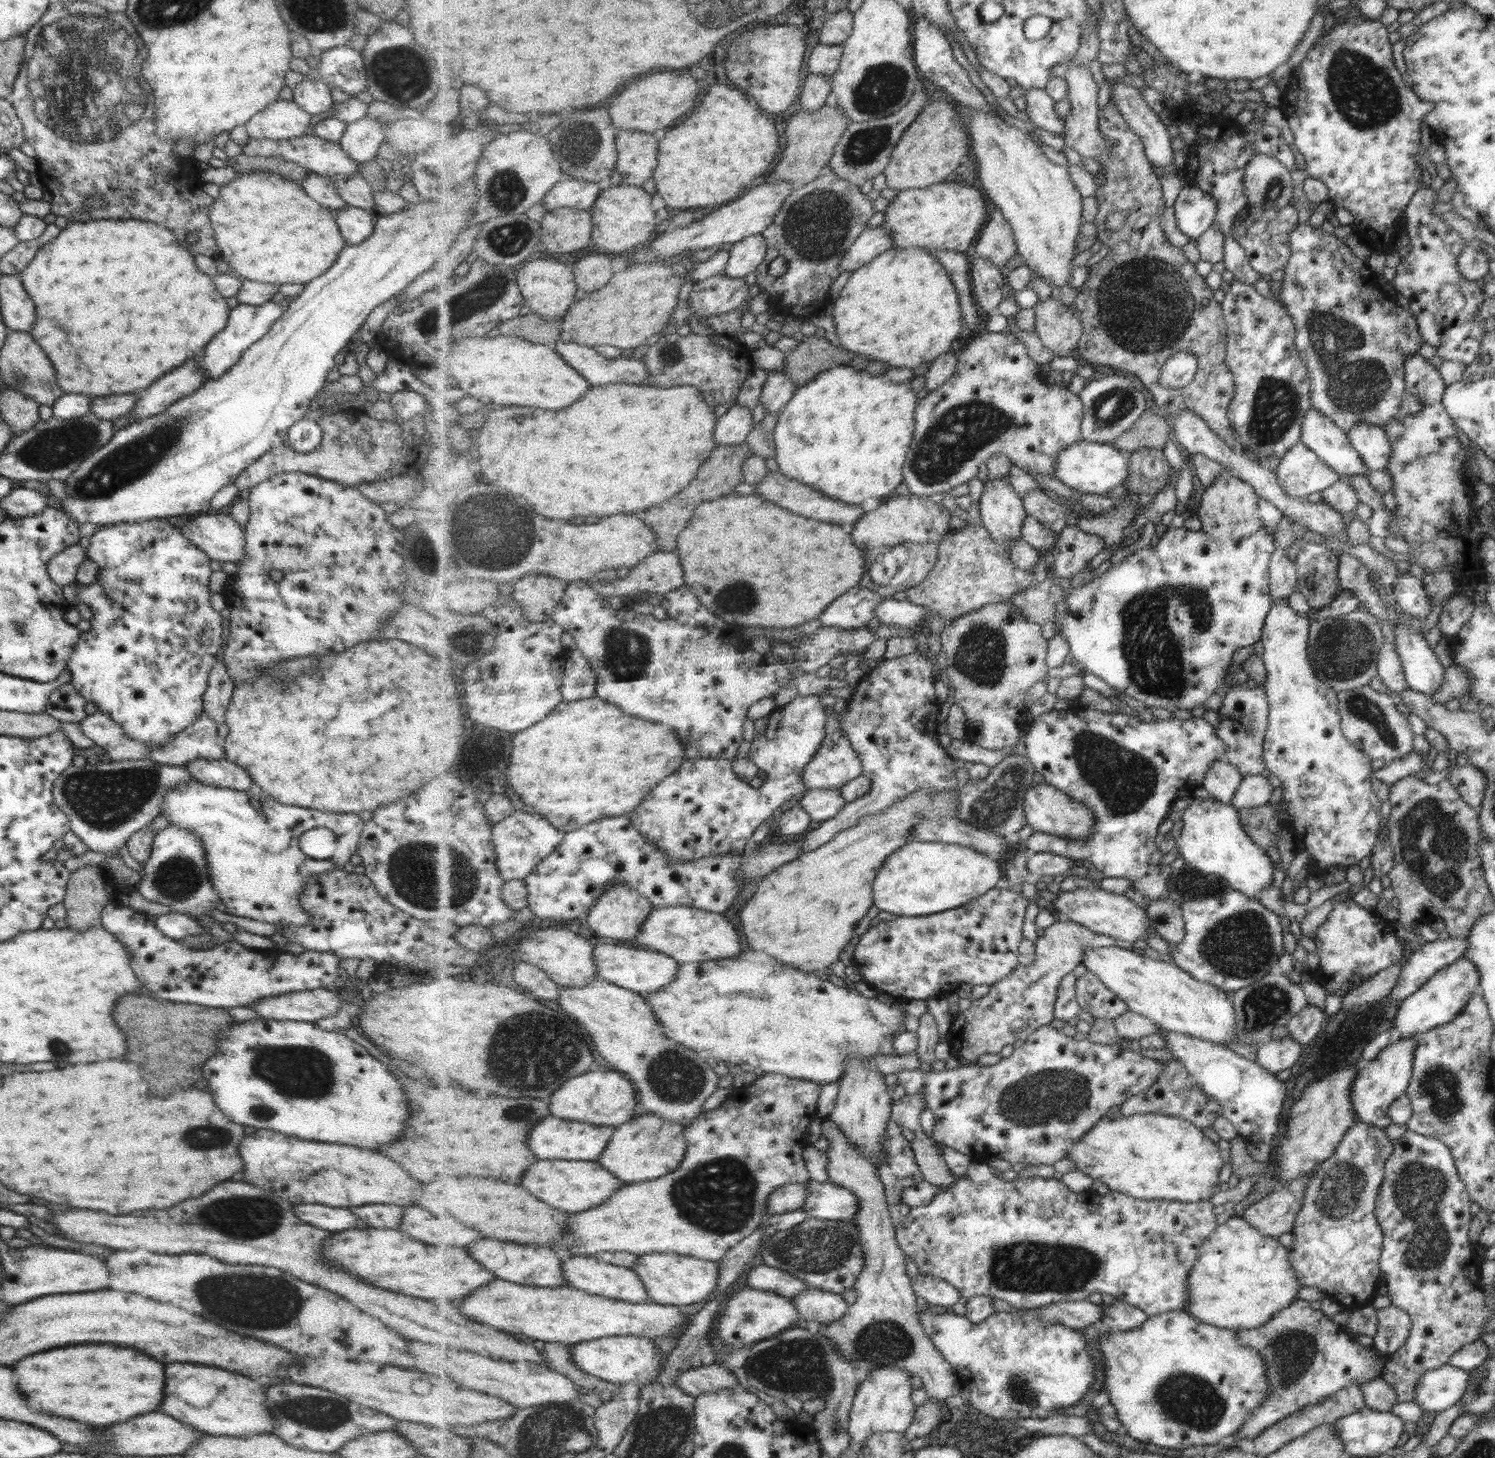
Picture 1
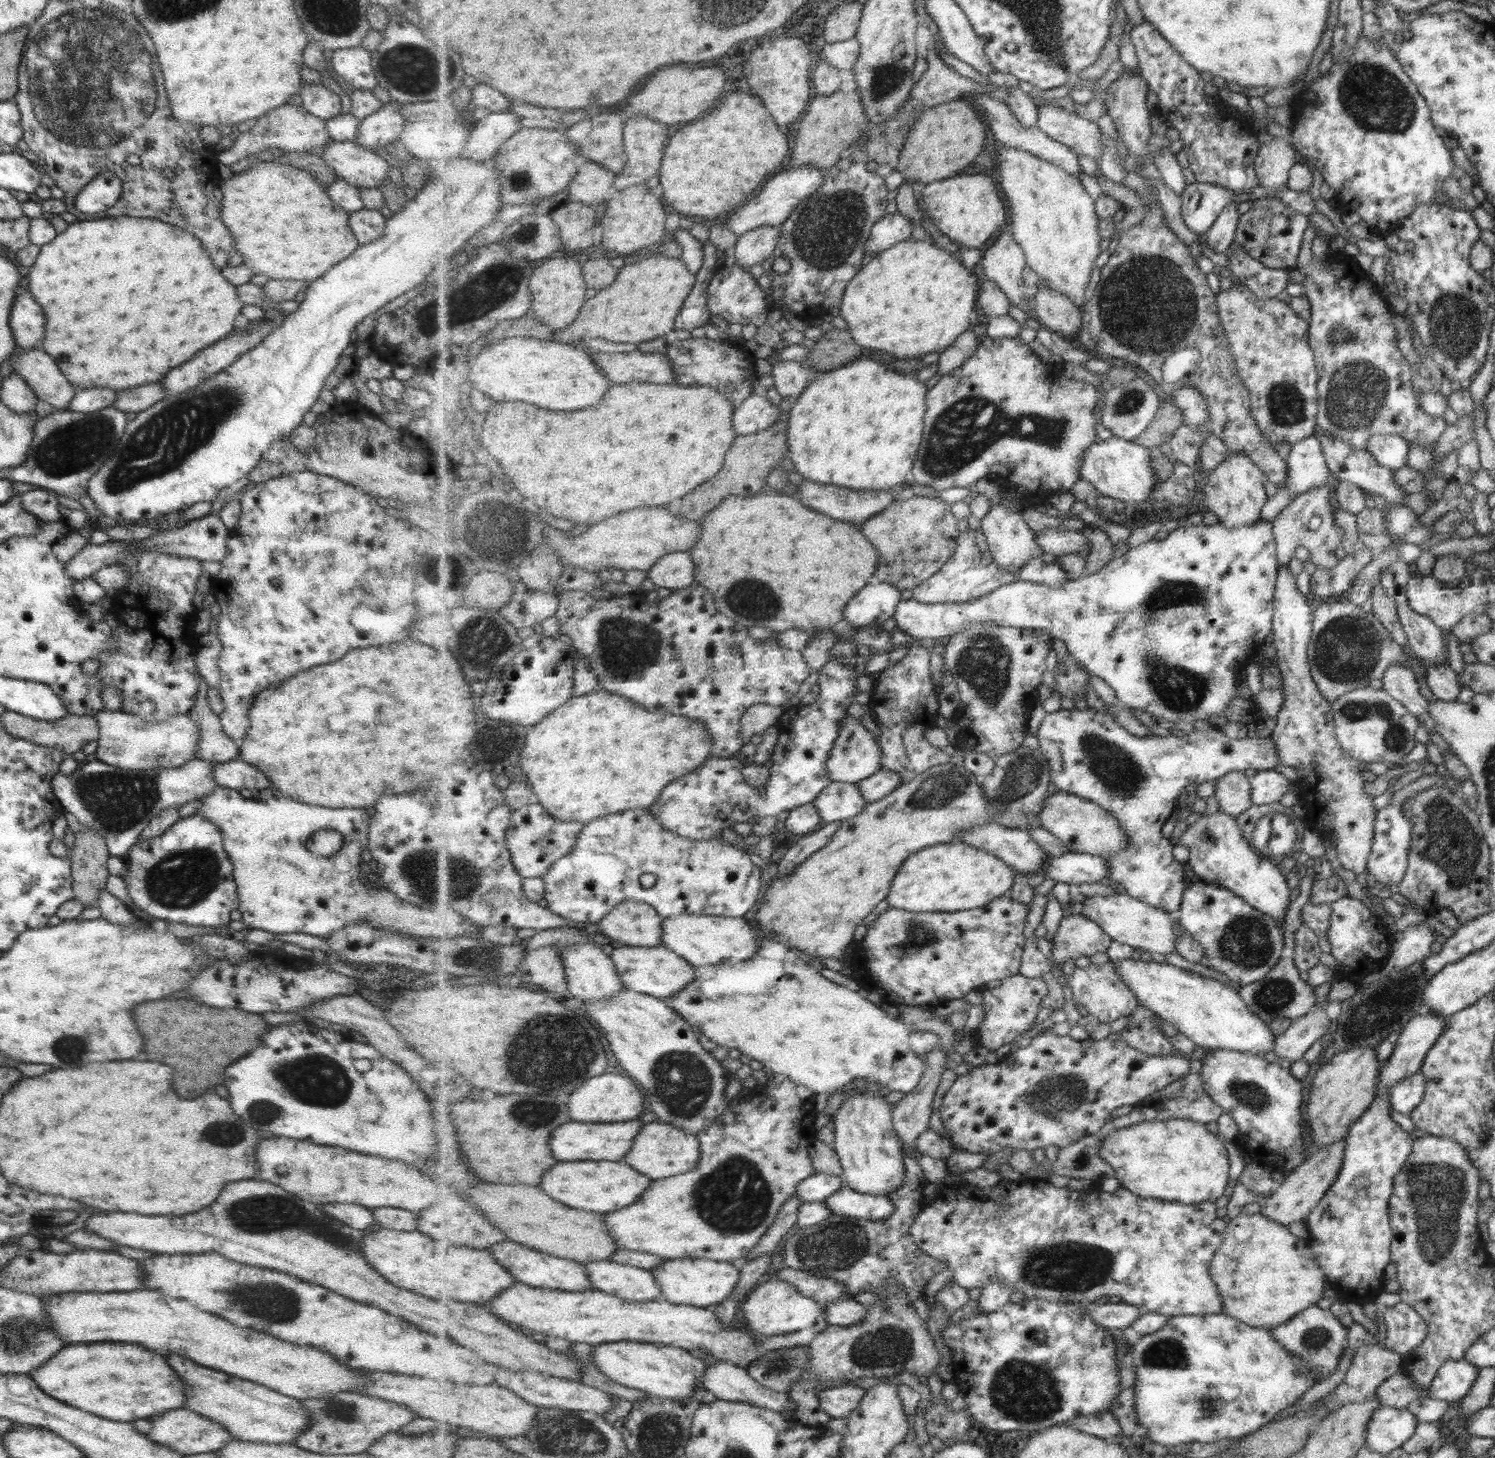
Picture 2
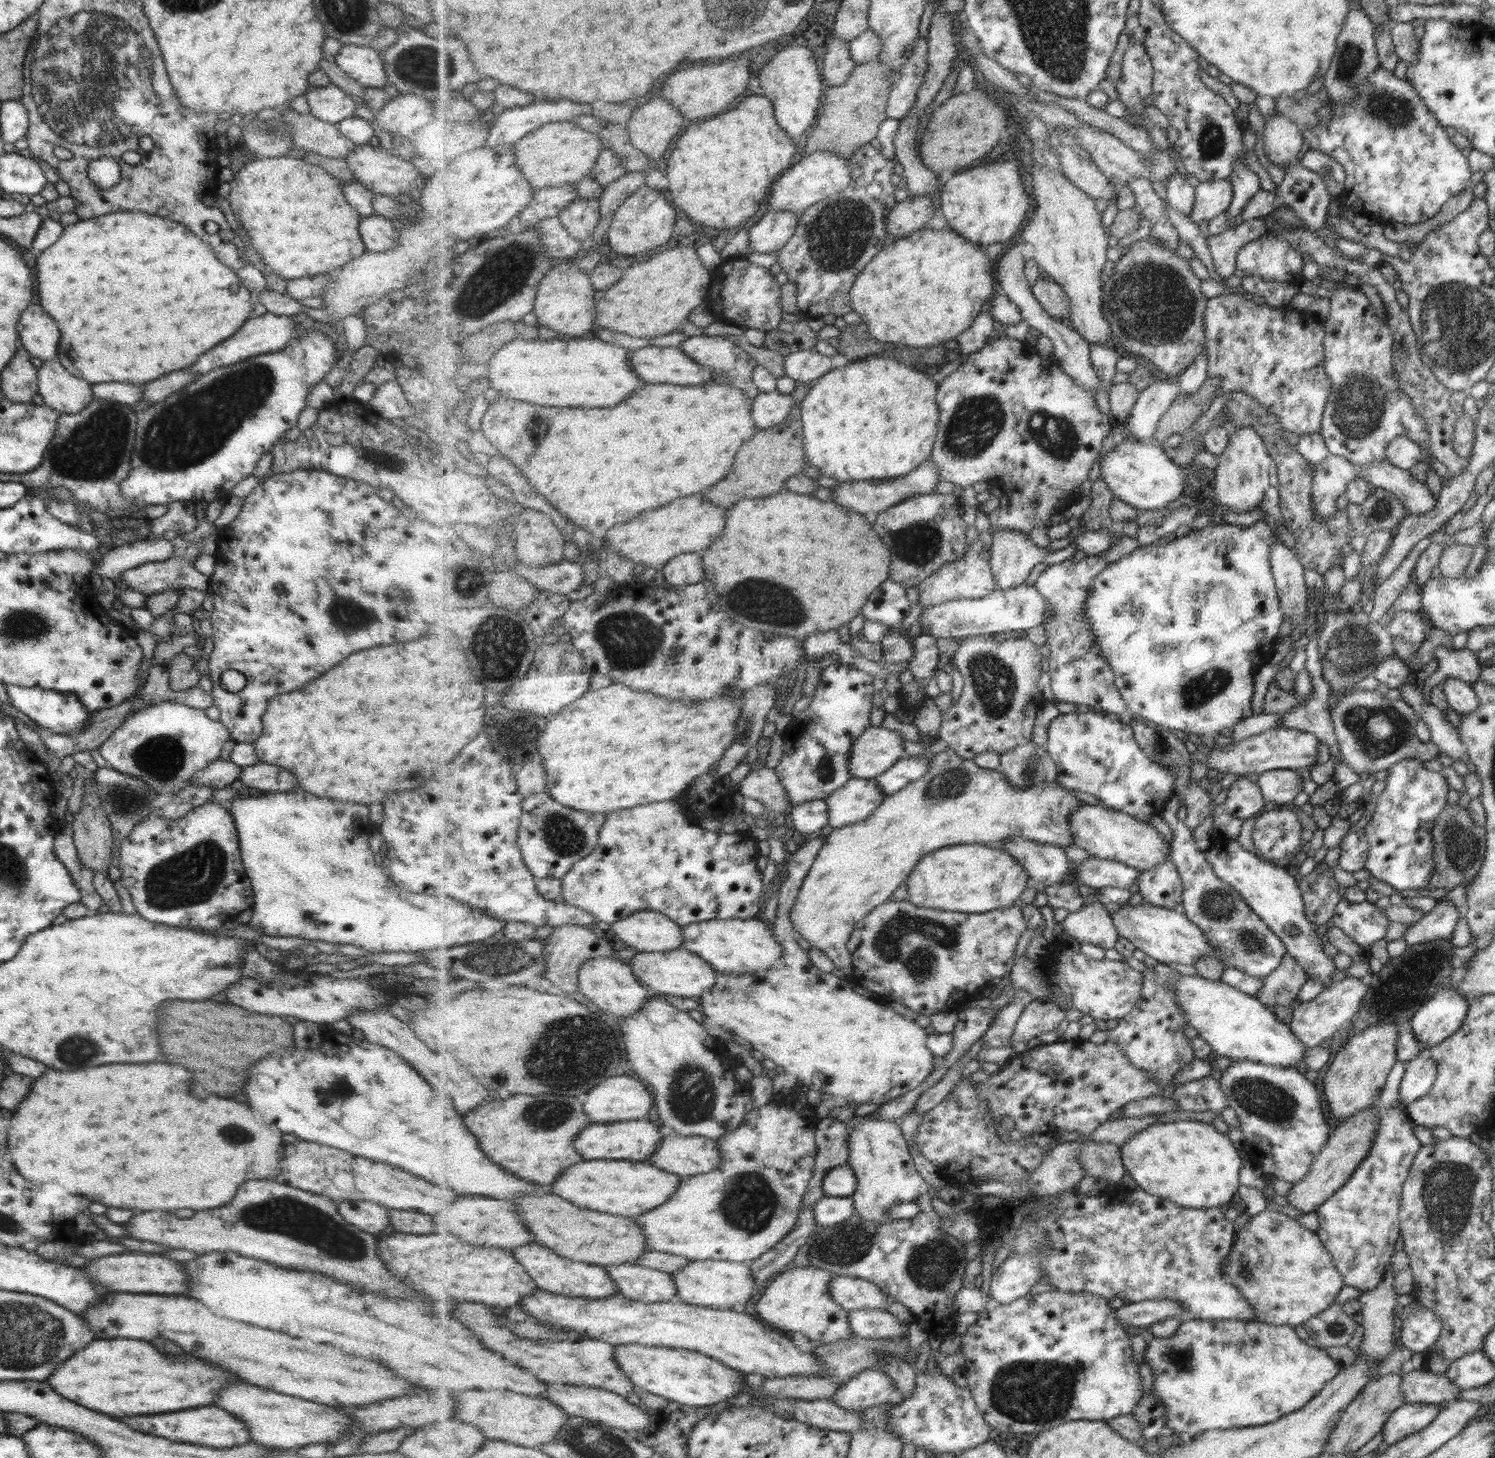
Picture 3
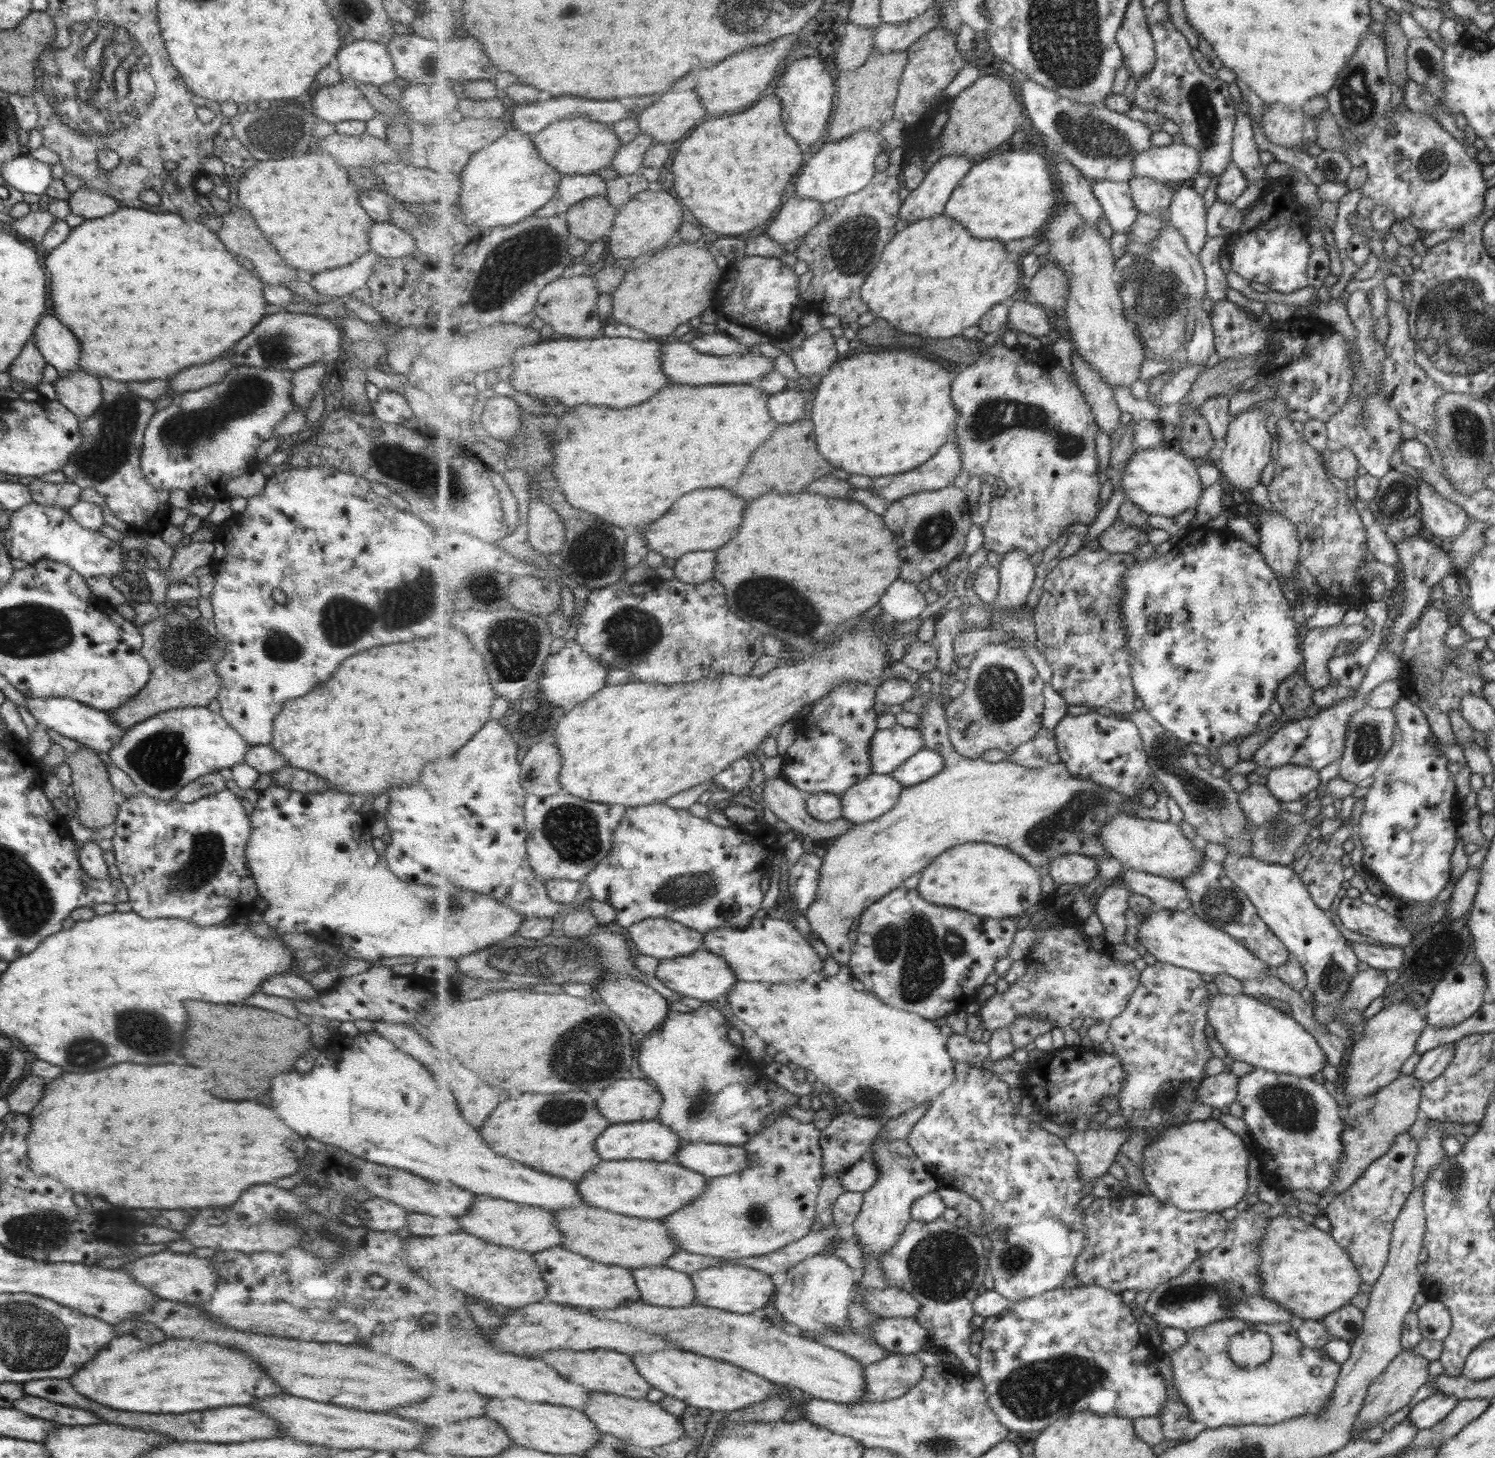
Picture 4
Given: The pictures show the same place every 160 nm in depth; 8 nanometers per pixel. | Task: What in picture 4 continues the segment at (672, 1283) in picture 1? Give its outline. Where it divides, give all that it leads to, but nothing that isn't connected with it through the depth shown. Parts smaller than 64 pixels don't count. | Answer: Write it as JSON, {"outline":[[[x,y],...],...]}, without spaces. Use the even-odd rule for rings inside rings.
{"outline":[[[721,1263],[697,1270],[690,1275],[696,1290],[695,1304],[717,1307],[717,1309],[733,1311],[737,1314],[759,1313],[765,1305],[771,1304],[778,1289],[771,1280],[771,1274],[737,1263]]]}

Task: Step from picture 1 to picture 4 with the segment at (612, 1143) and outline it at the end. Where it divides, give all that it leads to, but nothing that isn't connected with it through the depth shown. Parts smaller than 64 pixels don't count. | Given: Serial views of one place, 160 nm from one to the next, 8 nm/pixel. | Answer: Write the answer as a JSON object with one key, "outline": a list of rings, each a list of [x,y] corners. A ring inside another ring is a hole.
{"outline":[[[683,1142],[673,1160],[710,1178],[735,1174],[750,1167],[748,1150],[743,1145]]]}

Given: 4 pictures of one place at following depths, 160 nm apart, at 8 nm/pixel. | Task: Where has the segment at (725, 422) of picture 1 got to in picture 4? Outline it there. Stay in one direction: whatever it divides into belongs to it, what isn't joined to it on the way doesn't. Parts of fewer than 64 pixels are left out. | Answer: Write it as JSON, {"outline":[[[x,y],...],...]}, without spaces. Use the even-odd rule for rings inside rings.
{"outline":[[[781,391],[771,394],[768,400],[769,413],[779,424],[792,424],[809,416],[810,403],[803,392]]]}

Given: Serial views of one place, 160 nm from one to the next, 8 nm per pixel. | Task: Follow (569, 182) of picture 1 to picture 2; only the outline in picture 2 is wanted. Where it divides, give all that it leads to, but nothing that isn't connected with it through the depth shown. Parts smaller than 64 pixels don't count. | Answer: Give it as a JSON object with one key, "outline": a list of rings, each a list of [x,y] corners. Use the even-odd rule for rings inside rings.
{"outline":[[[586,160],[569,183],[568,202],[579,201],[597,207],[611,196],[616,175],[598,162]]]}

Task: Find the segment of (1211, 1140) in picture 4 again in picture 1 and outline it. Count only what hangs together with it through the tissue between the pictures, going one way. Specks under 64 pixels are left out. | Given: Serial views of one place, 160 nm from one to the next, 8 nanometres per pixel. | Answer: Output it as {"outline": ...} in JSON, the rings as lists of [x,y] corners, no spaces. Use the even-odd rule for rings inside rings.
{"outline":[[[1135,1114],[1125,1118],[1122,1115],[1108,1116],[1100,1120],[1093,1129],[1084,1134],[1066,1154],[1076,1162],[1076,1170],[1100,1180],[1113,1191],[1128,1194],[1149,1201],[1171,1200],[1199,1202],[1208,1200],[1219,1192],[1219,1172],[1224,1158],[1217,1143],[1211,1141],[1200,1127],[1183,1118],[1165,1114]]]}

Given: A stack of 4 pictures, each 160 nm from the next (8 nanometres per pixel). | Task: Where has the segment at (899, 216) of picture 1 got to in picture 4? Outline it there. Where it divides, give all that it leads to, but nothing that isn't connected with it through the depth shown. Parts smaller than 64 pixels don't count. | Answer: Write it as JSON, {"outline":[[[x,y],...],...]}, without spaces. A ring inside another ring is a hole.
{"outline":[[[1003,150],[972,166],[953,191],[944,214],[960,222],[977,238],[1008,241],[1040,236],[1061,204],[1057,200],[1059,190],[1051,174],[1052,167],[1051,160],[1035,150]]]}

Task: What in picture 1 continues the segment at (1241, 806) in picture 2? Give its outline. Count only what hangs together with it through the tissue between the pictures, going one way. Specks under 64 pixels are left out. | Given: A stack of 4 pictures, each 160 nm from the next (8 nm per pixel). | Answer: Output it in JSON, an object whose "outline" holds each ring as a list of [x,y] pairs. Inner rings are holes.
{"outline":[[[1226,759],[1213,762],[1206,772],[1204,788],[1218,801],[1229,803],[1242,776]]]}

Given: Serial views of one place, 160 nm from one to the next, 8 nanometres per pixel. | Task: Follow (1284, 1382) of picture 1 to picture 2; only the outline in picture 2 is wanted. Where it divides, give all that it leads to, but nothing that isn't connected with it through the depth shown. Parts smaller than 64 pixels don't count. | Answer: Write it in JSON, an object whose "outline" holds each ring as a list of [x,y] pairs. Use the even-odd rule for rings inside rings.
{"outline":[[[1316,1304],[1305,1307],[1305,1310],[1297,1312],[1287,1322],[1270,1328],[1269,1334],[1273,1334],[1273,1339],[1277,1340],[1287,1353],[1299,1357],[1306,1368],[1319,1377],[1319,1381],[1335,1372],[1340,1357],[1348,1346],[1345,1327],[1333,1318],[1329,1310],[1321,1310]]]}

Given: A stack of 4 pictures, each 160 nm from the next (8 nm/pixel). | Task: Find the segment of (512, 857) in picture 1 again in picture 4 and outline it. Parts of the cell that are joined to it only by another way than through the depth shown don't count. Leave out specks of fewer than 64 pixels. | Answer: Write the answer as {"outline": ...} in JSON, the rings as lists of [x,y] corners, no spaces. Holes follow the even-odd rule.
{"outline":[[[563,790],[542,797],[528,794],[524,804],[529,832],[528,852],[533,871],[542,880],[581,881],[613,850],[613,835],[629,806],[589,802]]]}

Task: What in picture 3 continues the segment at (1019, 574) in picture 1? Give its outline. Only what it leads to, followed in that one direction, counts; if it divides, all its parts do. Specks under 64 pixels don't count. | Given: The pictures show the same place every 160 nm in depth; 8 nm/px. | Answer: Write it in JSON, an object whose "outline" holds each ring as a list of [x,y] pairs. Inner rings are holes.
{"outline":[[[975,539],[966,550],[963,558],[944,564],[939,570],[931,573],[919,584],[919,602],[923,606],[937,606],[944,602],[959,599],[985,598],[999,588],[996,576],[992,571],[991,549],[985,548],[983,542]]]}

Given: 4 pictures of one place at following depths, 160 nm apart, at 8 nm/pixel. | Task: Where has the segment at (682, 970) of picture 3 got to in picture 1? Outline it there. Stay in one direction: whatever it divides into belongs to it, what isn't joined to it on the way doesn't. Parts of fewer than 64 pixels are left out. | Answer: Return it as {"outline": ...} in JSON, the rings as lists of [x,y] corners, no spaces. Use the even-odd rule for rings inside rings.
{"outline":[[[599,944],[594,948],[594,955],[597,967],[599,967],[599,978],[643,995],[657,992],[660,988],[677,982],[677,974],[681,970],[676,958],[640,946],[633,948]]]}

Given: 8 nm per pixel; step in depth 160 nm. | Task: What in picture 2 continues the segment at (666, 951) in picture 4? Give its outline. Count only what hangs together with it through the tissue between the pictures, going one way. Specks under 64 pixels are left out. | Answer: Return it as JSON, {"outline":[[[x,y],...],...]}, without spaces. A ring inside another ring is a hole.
{"outline":[[[625,900],[598,923],[600,936],[617,944],[660,947],[664,938],[664,918],[645,902]]]}

